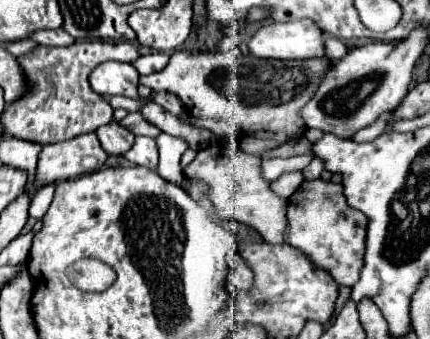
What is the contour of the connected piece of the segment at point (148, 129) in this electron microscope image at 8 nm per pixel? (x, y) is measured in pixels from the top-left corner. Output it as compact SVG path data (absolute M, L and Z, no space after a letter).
M130 113L130 115L126 115L126 117L120 121L120 125L124 125L126 129L130 129L134 135L146 135L146 137L154 137L154 139L162 133L156 125L144 121L144 117L140 117L140 113Z

